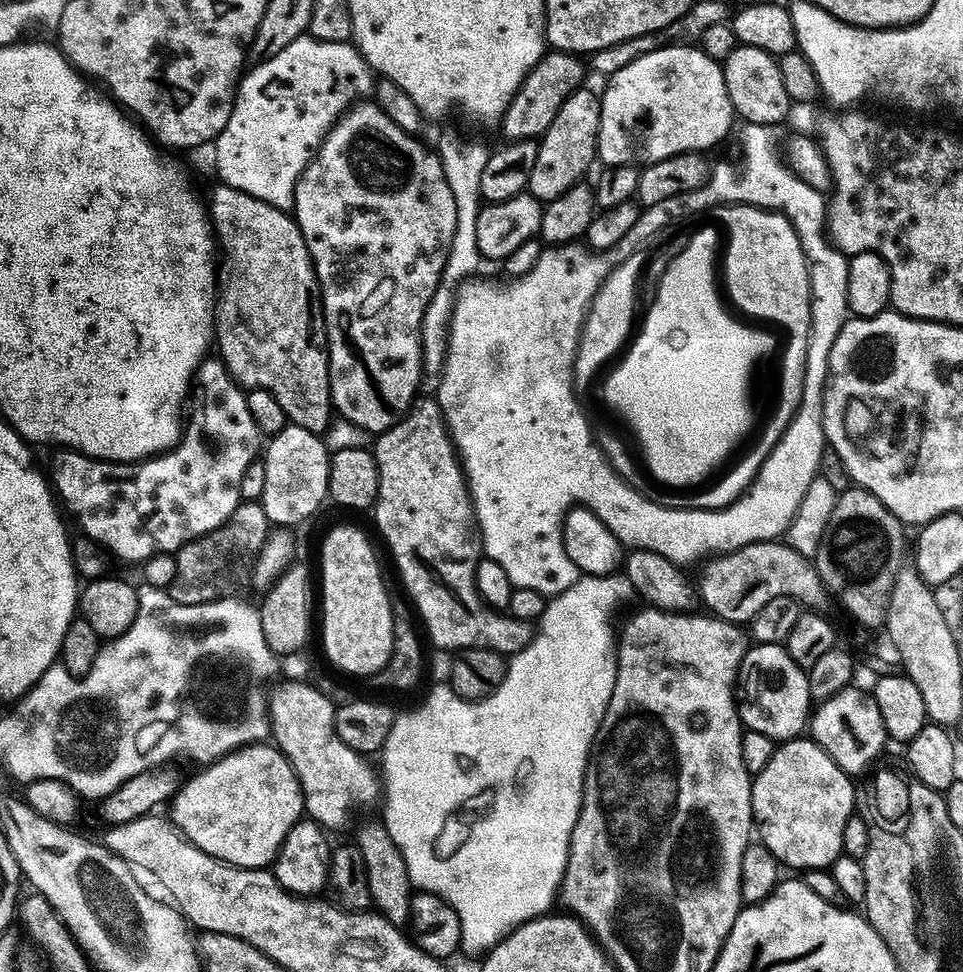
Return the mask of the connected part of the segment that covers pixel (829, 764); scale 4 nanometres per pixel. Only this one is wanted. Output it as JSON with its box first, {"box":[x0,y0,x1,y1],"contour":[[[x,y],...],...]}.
{"box":[752,740,857,869],"contour":[[[815,740],[783,741],[752,782],[752,818],[759,839],[781,865],[827,869],[844,851],[842,830],[856,808],[857,789],[852,784],[853,777],[843,772]]]}

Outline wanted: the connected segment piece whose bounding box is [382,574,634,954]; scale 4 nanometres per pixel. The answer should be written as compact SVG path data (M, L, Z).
M581 575L580 579L575 580L566 590L562 590L545 603L544 613L535 625L532 641L507 661L508 669L502 682L487 698L477 701L464 700L447 683L440 684L437 688L429 690L428 697L417 708L412 708L409 712L401 711L392 723L392 729L382 749L382 757L384 756L382 823L387 828L390 838L394 838L406 862L406 870L413 889L441 896L458 914L461 953L478 951L480 954L487 953L505 936L509 936L512 929L519 924L545 915L551 909L548 907L551 906L552 899L554 901L557 899L568 861L568 843L582 806L588 757L592 745L596 742L596 732L600 729L600 723L608 709L610 694L614 694L618 636L614 628L612 632L612 615L615 614L619 604L626 603L628 599L633 599L633 596L632 583L628 581L627 575Z

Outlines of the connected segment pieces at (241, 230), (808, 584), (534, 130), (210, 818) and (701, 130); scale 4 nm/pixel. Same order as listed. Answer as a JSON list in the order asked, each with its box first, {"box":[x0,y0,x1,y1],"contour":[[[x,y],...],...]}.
[{"box":[210,182,334,434],"contour":[[[220,182],[217,183],[217,188],[212,192],[212,204],[210,200],[210,218],[214,223],[215,231],[218,233],[219,241],[222,243],[222,279],[218,284],[218,348],[220,344],[220,352],[224,357],[222,357],[222,363],[231,379],[235,381],[237,385],[243,386],[245,389],[251,390],[254,388],[264,388],[267,392],[272,392],[276,395],[277,400],[283,402],[289,409],[292,408],[296,411],[295,416],[295,424],[298,426],[306,427],[306,429],[324,434],[328,428],[328,423],[331,422],[332,416],[334,417],[334,405],[332,402],[332,387],[330,386],[330,378],[328,377],[328,353],[326,351],[325,345],[323,343],[320,344],[318,341],[312,337],[312,296],[314,300],[314,293],[317,291],[318,285],[316,283],[316,269],[312,266],[312,256],[308,252],[308,247],[306,246],[306,242],[304,241],[304,235],[300,233],[300,228],[296,225],[295,219],[285,209],[283,208],[275,208],[274,206],[270,206],[266,202],[262,202],[258,198],[254,198],[250,194],[246,194],[242,190],[238,190],[237,188],[232,188],[229,184]]]},{"box":[698,542,829,625],"contour":[[[785,542],[747,544],[709,559],[704,566],[700,580],[698,576],[698,594],[702,604],[708,607],[705,609],[711,615],[731,624],[747,625],[773,598],[792,596],[801,605],[820,610],[823,609],[824,596],[829,595],[815,563]]]},{"box":[502,51,585,141],"contour":[[[545,51],[544,57],[532,67],[530,74],[516,91],[516,97],[504,112],[502,125],[504,124],[504,132],[508,135],[505,137],[509,141],[528,140],[544,135],[550,122],[554,122],[554,114],[558,114],[562,102],[566,102],[566,98],[570,98],[570,94],[574,94],[585,83],[584,64],[580,60],[583,59],[571,52]]]},{"box":[190,742,305,869],"contour":[[[272,742],[246,744],[211,762],[213,764],[205,772],[198,773],[192,780],[197,792],[196,817],[190,831],[192,843],[206,854],[239,868],[267,869],[279,854],[286,834],[290,834],[292,827],[305,815],[304,791],[292,763]]]},{"box":[596,46,734,166],"contour":[[[661,46],[652,52],[647,52],[638,58],[634,58],[626,66],[616,68],[613,73],[613,76],[608,80],[608,85],[605,86],[604,92],[602,91],[600,96],[600,129],[598,130],[596,155],[601,165],[634,164],[637,166],[647,166],[659,160],[670,158],[674,154],[682,154],[683,152],[707,153],[709,151],[708,148],[714,147],[719,140],[727,138],[728,131],[732,128],[732,120],[734,121],[734,113],[732,111],[732,103],[730,102],[730,94],[726,94],[724,70],[721,61],[711,60],[699,46]]]}]

